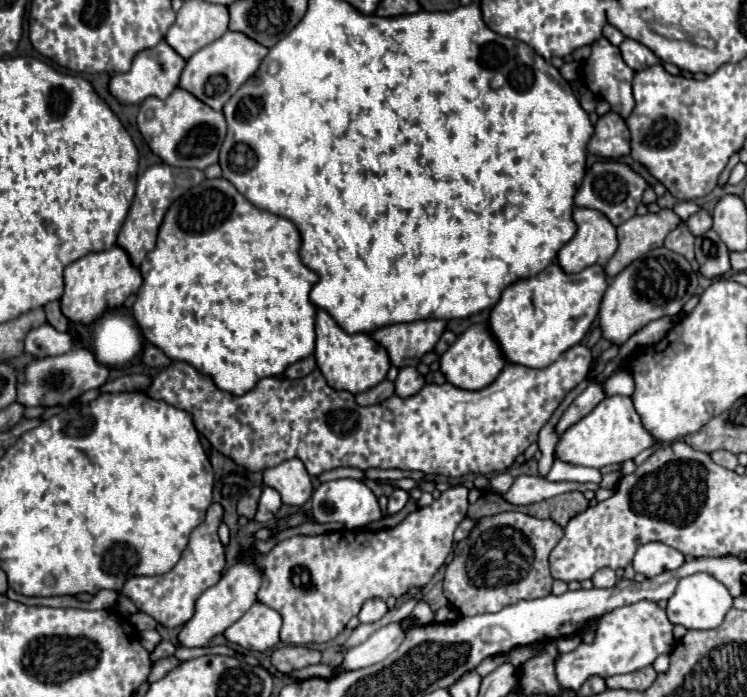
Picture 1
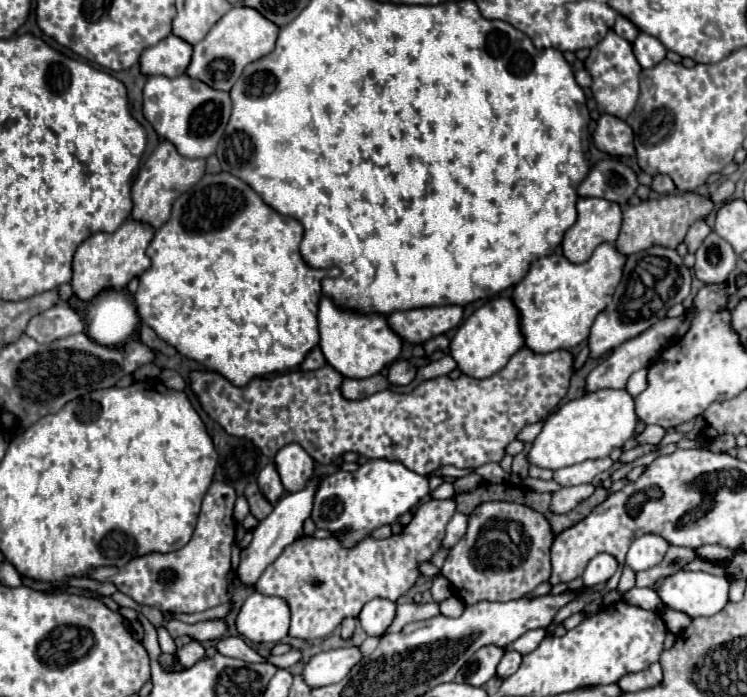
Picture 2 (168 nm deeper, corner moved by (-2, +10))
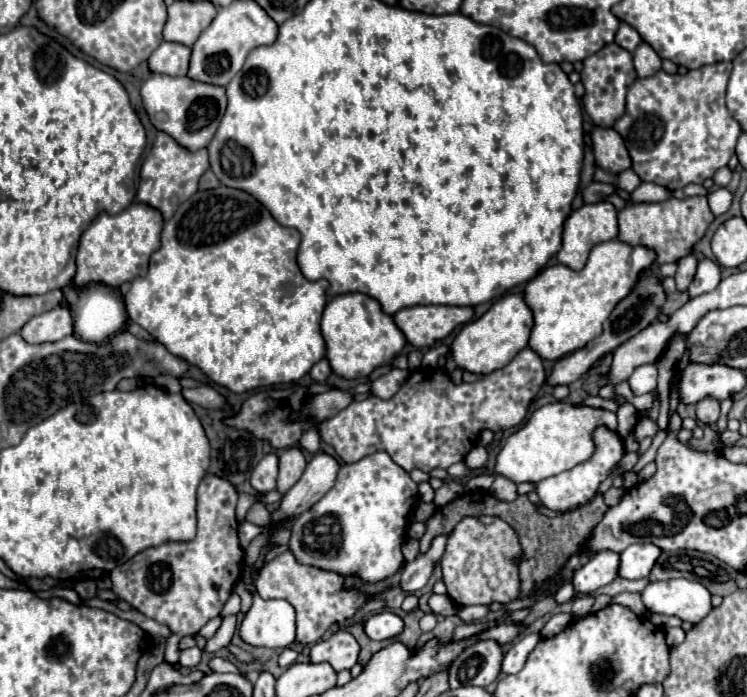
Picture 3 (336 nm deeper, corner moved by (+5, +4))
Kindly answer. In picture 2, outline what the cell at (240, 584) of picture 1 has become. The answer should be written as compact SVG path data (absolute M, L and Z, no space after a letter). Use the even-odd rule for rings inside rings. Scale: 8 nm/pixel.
M309 480L309 484L301 492L283 496L273 506L273 512L265 520L259 522L259 526L253 530L253 542L245 550L241 550L241 562L239 562L237 570L235 570L235 578L241 582L241 586L253 586L259 580L259 576L263 574L263 570L271 562L275 562L275 558L279 558L283 548L303 536L303 522L311 514L315 488L317 488L317 480Z

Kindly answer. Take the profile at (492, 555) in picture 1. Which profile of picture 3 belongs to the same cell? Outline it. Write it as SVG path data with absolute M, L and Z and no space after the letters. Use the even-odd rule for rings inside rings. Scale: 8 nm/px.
M468 516L456 524L446 542L446 552L440 560L444 572L444 584L456 604L490 604L512 602L520 592L518 566L508 562L522 552L514 530L494 516Z

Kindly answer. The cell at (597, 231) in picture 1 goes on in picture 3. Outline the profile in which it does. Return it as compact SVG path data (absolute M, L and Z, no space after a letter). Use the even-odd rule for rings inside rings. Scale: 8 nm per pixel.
M610 202L584 204L576 212L570 214L564 226L562 248L556 258L560 264L582 270L592 246L612 240L618 236L618 220L616 208Z

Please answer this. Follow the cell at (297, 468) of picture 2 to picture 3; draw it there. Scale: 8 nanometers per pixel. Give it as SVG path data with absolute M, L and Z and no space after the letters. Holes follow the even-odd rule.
M298 446L286 448L280 452L280 476L278 476L278 490L286 494L302 476L306 468L304 454Z

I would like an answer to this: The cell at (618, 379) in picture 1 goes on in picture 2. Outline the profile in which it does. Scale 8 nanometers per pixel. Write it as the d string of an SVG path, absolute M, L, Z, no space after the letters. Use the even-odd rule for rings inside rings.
M641 368L641 370L637 370L635 374L631 374L631 378L627 380L627 392L629 392L631 396L637 396L637 394L641 394L645 388L647 388L647 368Z

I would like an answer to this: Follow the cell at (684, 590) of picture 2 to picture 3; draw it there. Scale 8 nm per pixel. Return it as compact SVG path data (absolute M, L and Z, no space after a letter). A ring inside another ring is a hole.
M670 580L670 582L650 582L642 596L642 604L656 614L678 616L684 622L698 624L710 610L712 594L694 580Z

